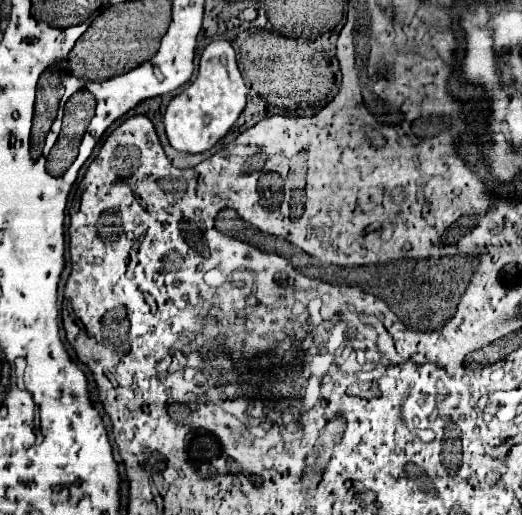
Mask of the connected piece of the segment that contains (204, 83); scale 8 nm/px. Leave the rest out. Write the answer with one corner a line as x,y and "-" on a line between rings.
223,38
213,40
201,54
197,80
191,86
187,86
181,94
171,98
165,110
163,124
171,146
179,152
191,152
191,154
209,150
237,122
241,110
245,108
245,100
247,100
247,86
237,68
237,54
231,42

